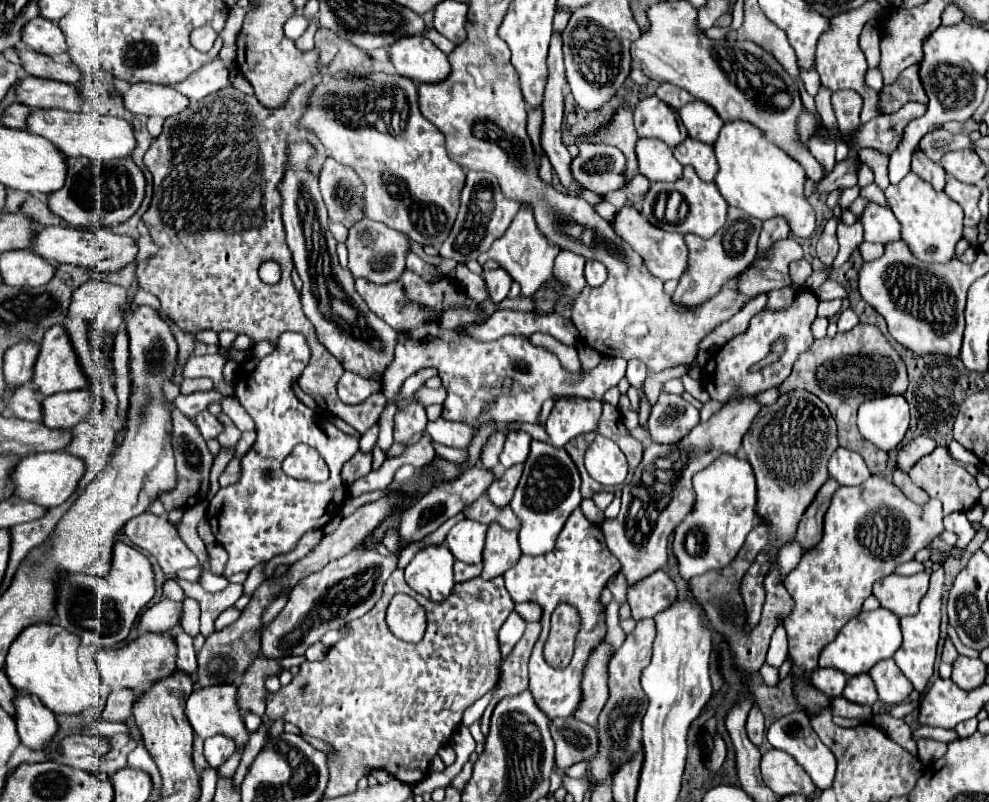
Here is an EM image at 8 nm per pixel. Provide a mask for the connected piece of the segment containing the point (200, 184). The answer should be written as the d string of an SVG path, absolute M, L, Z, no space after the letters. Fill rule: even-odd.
M314 76L312 80L308 80L308 82L304 82L302 86L298 86L298 90L294 88L294 90L290 92L288 100L286 100L282 106L278 106L278 108L268 108L268 106L264 106L256 96L246 96L246 94L242 94L240 90L236 90L234 86L226 86L226 88L222 88L222 90L218 90L218 92L214 92L214 94L202 98L202 100L196 104L196 108L190 106L190 108L182 110L182 114L176 114L176 116L166 118L164 128L162 128L162 134L152 142L152 146L148 148L148 152L146 152L146 156L144 156L144 164L146 164L146 168L150 170L150 174L154 176L154 196L152 196L150 208L148 208L146 214L142 216L142 222L146 224L148 234L150 234L150 238L152 238L152 244L156 244L158 250L156 250L156 254L152 254L150 258L146 258L146 260L142 260L142 262L136 264L136 278L138 278L138 286L140 286L142 290L154 290L154 294L162 300L162 312L164 312L180 330L188 330L188 332L198 332L198 330L204 330L204 328L210 328L210 330L214 330L214 332L232 330L232 332L236 332L236 334L246 334L246 336L250 336L254 344L262 342L262 340L272 340L272 342L276 342L280 334L286 332L286 330L290 330L290 332L300 332L300 334L306 338L306 342L308 342L308 346L310 346L310 352L312 352L310 362L306 364L302 376L298 378L300 388L302 388L308 396L312 396L312 398L316 400L316 404L318 404L320 410L330 412L330 414L334 414L334 416L346 420L346 422L348 422L350 426L354 426L360 434L364 434L370 426L374 426L374 424L378 422L378 414L382 414L382 410L384 410L384 406L386 406L386 400L384 400L382 396L376 394L376 396L370 396L366 402L348 406L348 404L344 404L344 402L338 398L338 394L336 394L336 382L340 380L344 368L342 368L342 362L338 362L338 358L334 358L334 356L314 338L314 326L310 326L308 318L306 318L304 312L302 312L300 292L294 288L294 284L292 284L292 280L290 280L290 272L292 272L294 264L292 264L292 254L290 254L290 250L288 250L288 246L286 246L286 234L284 234L284 224L282 224L282 196L280 196L278 186L280 186L280 182L284 180L284 174L286 174L288 146L290 146L292 142L308 142L308 144L316 150L316 154L314 154L314 156L310 158L310 162L308 162L308 170L310 170L314 176L318 176L318 160L324 160L324 158L328 156L326 148L314 138L314 134L310 134L308 130L300 130L300 128L296 126L298 118L302 116L302 110L304 110L306 104L308 104L308 92L312 92L312 88L314 88L318 82L322 82L322 76ZM264 260L276 260L276 262L280 262L280 266L282 266L282 280L280 280L278 284L272 284L272 286L270 286L270 284L264 284L264 282L258 278L258 266L260 266Z

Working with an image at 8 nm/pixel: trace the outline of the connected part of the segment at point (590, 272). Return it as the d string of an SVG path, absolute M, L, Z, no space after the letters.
M586 260L586 270L584 270L588 286L602 286L606 280L606 266L598 260Z

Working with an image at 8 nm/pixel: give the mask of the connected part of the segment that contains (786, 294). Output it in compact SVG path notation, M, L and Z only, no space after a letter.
M782 288L782 290L768 292L766 308L784 308L784 306L788 306L792 302L792 296L794 296L792 288Z

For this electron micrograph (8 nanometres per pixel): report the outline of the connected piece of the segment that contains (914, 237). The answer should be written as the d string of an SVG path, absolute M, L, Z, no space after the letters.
M914 172L906 174L896 186L888 186L884 190L886 202L896 214L902 226L902 240L908 244L910 252L922 260L932 264L946 264L954 258L954 246L962 238L962 208L948 198L944 192L936 192L926 180L916 176Z

